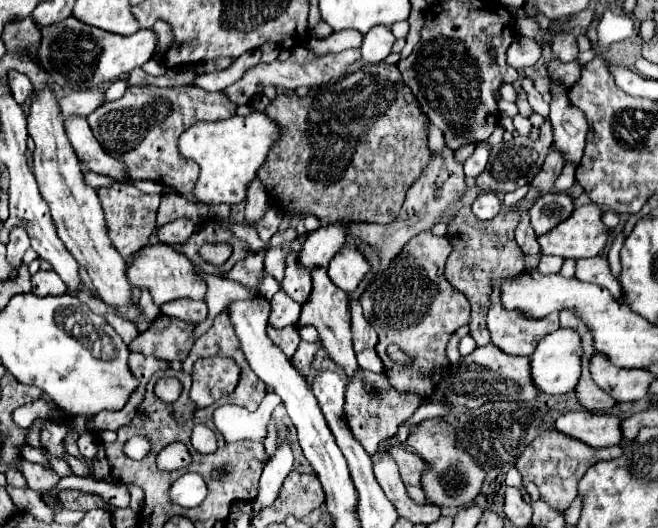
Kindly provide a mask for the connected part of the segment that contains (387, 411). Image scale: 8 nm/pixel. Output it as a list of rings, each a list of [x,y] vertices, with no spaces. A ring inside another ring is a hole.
[[[358,369],[358,375],[352,377],[346,385],[346,413],[348,413],[348,425],[354,433],[354,437],[362,443],[362,447],[374,455],[378,451],[378,443],[384,437],[395,435],[400,424],[414,415],[414,411],[420,407],[422,399],[416,395],[410,395],[410,391],[396,391],[388,383],[388,375],[382,373],[372,373],[366,369]],[[372,385],[376,389],[382,389],[384,395],[372,397],[366,393],[366,387]]]

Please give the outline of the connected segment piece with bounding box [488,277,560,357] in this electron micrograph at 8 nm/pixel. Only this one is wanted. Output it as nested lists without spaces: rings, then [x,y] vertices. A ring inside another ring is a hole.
[[[502,277],[492,285],[492,299],[488,309],[488,331],[492,343],[508,355],[530,357],[538,341],[548,333],[558,329],[558,313],[550,313],[544,319],[528,319],[522,311],[504,311],[500,303],[500,287],[506,281],[518,277]]]

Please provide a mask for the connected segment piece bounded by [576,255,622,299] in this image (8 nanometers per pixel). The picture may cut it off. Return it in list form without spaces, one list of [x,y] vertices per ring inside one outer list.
[[[598,255],[594,259],[578,259],[576,261],[576,279],[588,281],[588,283],[598,283],[606,287],[616,299],[622,295],[616,279],[610,273],[608,261],[604,255]]]

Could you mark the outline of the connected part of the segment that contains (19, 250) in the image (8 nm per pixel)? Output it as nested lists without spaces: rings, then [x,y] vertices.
[[[12,227],[10,237],[8,237],[8,261],[14,265],[12,277],[16,275],[16,269],[22,265],[22,255],[30,247],[28,243],[28,233],[22,227]]]

